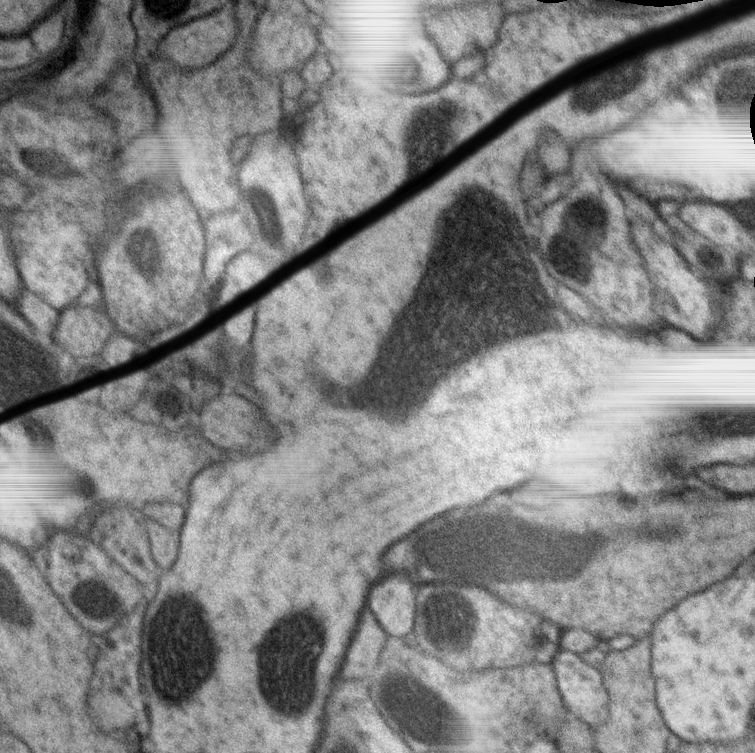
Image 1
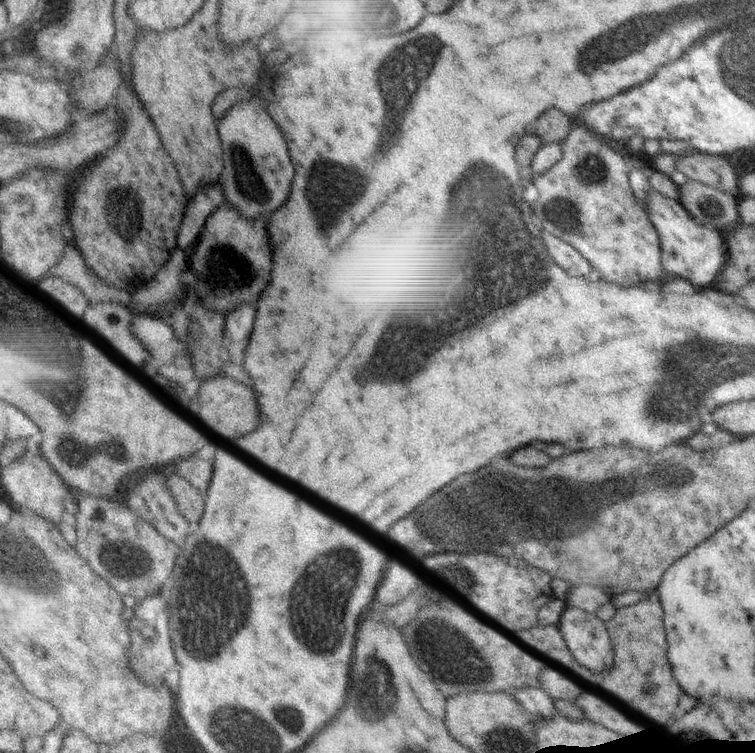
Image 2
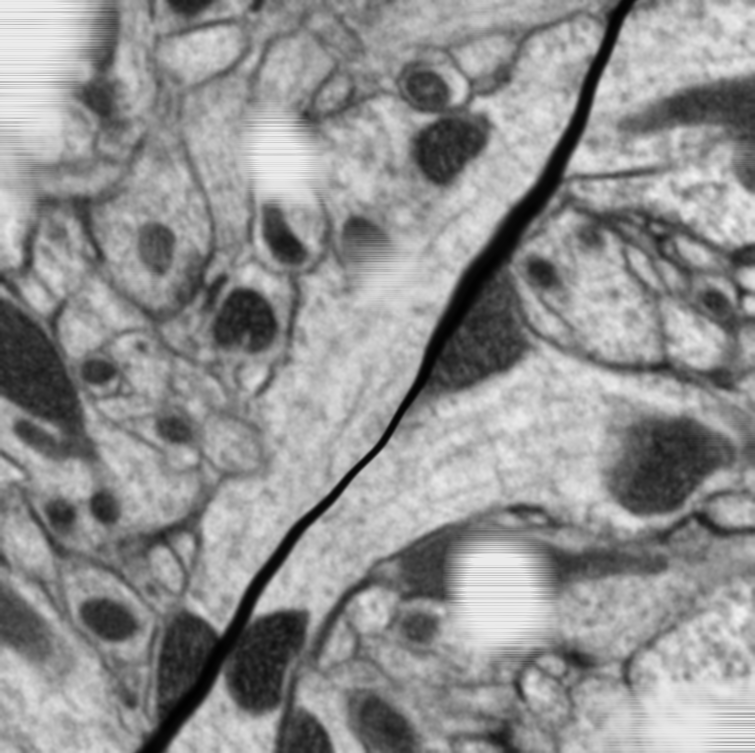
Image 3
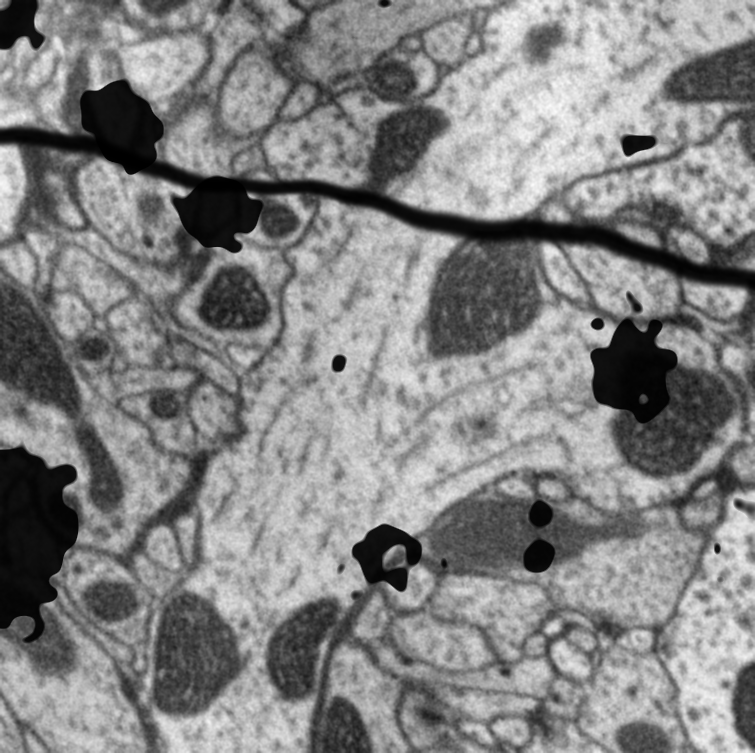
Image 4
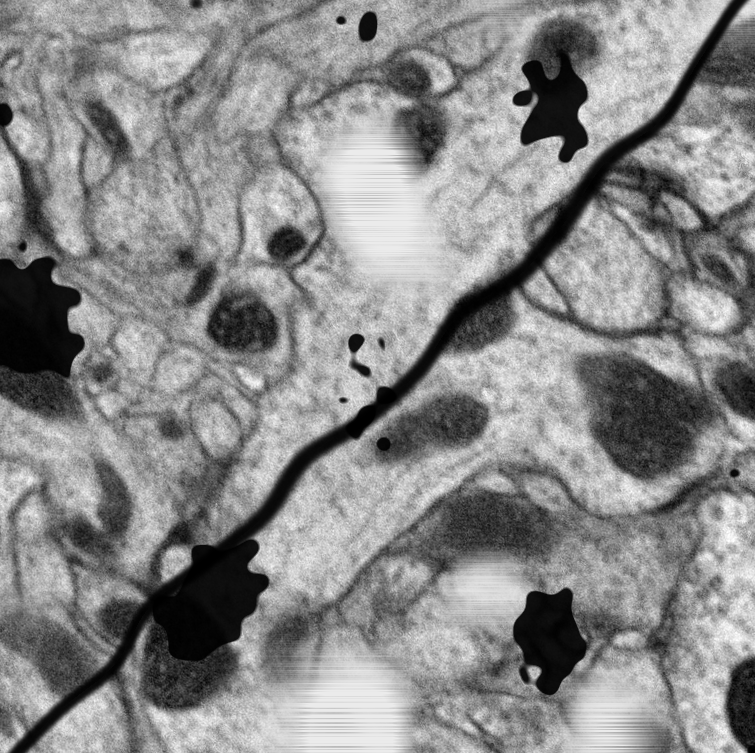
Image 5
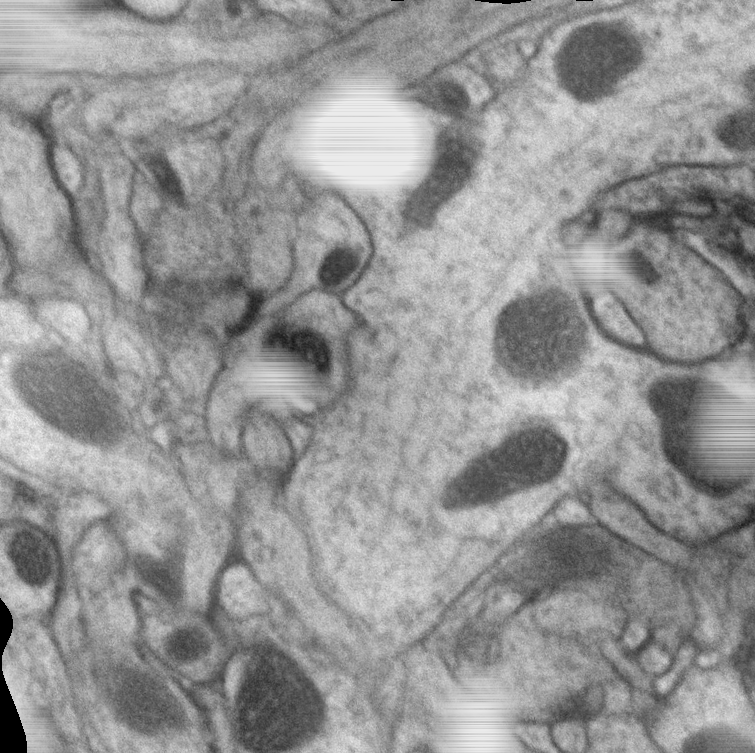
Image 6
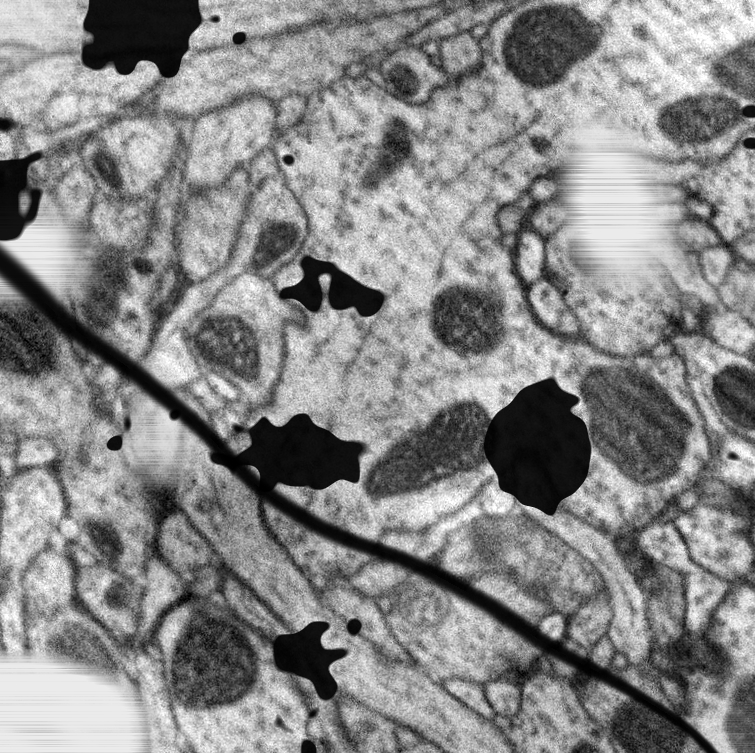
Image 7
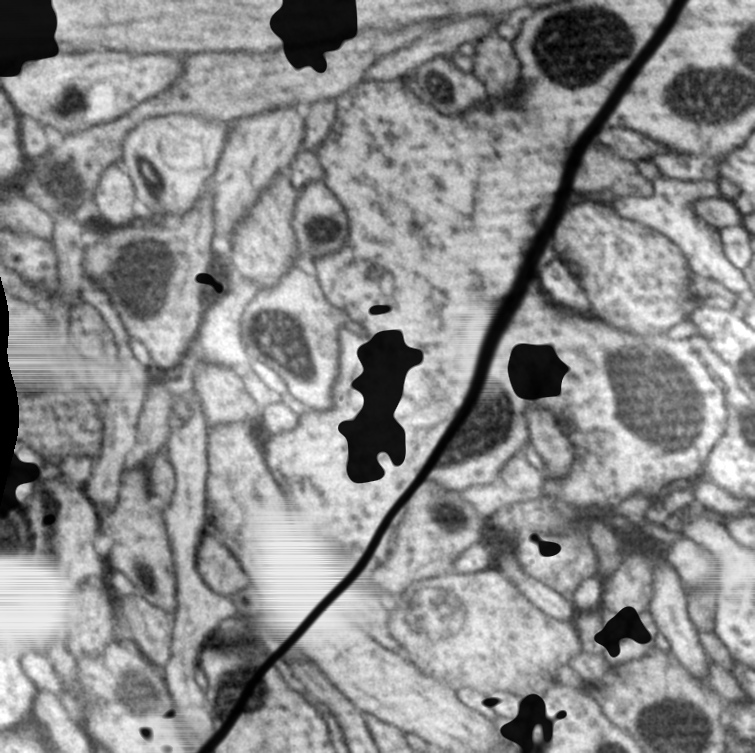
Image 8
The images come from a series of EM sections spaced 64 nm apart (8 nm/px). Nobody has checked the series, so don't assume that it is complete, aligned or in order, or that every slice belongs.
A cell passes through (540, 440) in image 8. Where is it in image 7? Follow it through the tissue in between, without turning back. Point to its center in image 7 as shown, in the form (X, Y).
(630, 629)

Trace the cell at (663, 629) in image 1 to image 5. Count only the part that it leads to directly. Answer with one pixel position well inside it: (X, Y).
(729, 643)

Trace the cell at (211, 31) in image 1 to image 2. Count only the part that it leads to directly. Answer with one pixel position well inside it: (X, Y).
(172, 4)

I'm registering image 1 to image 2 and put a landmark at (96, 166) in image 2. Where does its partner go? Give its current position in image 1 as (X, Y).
(118, 206)

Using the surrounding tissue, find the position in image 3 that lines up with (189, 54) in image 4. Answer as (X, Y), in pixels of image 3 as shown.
(218, 47)

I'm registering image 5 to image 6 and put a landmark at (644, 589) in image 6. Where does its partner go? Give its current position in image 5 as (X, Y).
(564, 565)

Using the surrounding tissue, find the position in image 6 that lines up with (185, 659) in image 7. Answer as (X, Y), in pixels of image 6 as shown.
(253, 707)

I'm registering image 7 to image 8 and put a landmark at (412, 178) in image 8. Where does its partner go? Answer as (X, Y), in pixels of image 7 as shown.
(374, 178)

